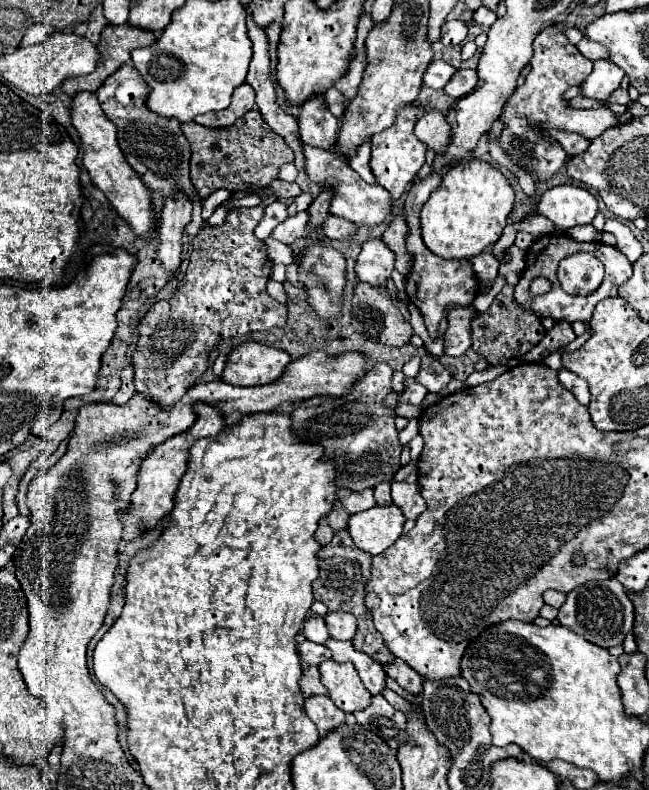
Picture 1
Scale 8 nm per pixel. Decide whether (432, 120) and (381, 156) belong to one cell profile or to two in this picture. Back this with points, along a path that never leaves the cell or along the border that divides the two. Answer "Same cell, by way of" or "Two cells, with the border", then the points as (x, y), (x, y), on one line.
Two cells, with the border (425, 109), (425, 113), (423, 113), (423, 116), (418, 120), (418, 123), (415, 125), (414, 132), (416, 133), (416, 136), (427, 146), (427, 149)

